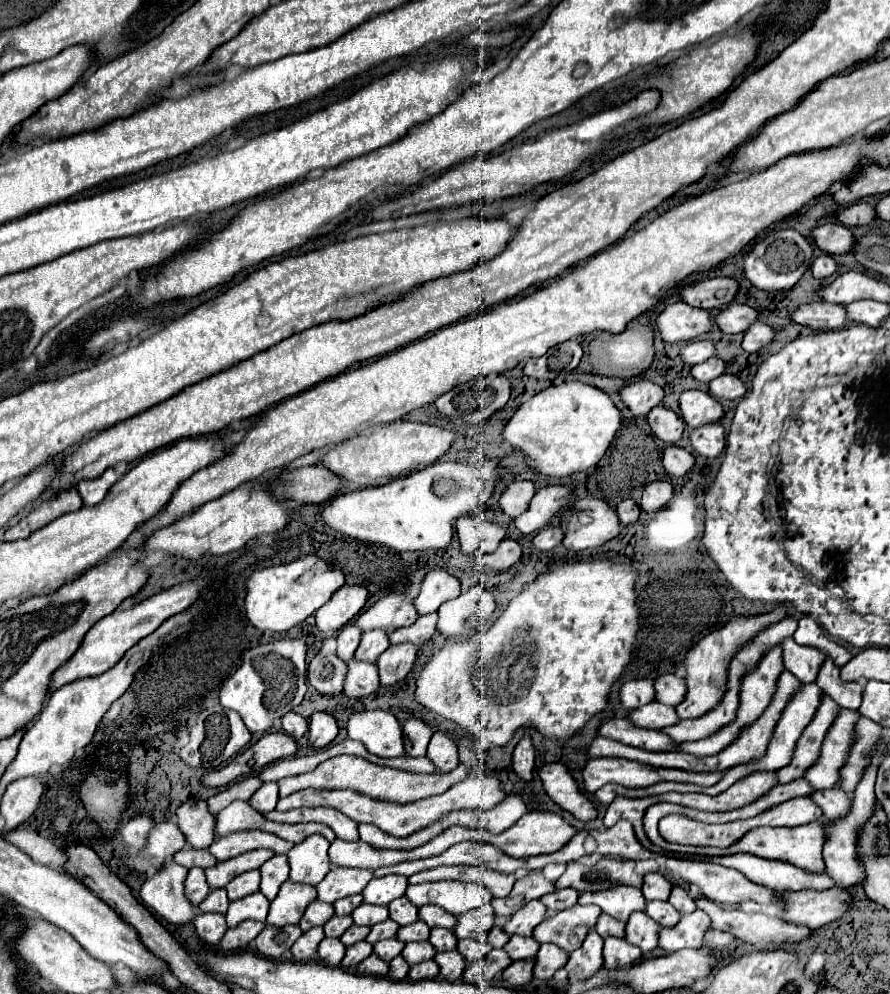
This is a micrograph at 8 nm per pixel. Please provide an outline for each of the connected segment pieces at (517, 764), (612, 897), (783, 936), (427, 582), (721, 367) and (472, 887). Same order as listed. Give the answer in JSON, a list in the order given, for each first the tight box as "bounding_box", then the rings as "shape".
[{"bounding_box":[513,735,535,781],"shape":[[[523,735],[513,751],[513,769],[525,781],[531,781],[531,771],[535,767],[535,747],[529,735]]]},{"bounding_box":[579,885,645,921],"shape":[[[619,885],[615,889],[605,889],[599,893],[581,893],[579,895],[579,905],[599,905],[603,913],[627,921],[627,917],[633,911],[643,911],[645,909],[645,899],[641,889],[637,887],[627,887]]]},{"bounding_box":[695,897,811,945],"shape":[[[699,897],[695,899],[695,905],[705,911],[709,917],[711,917],[711,927],[713,929],[719,929],[719,931],[727,931],[731,933],[733,937],[745,941],[745,943],[751,943],[751,945],[783,945],[783,943],[793,943],[793,941],[801,941],[805,939],[811,929],[807,927],[799,927],[799,925],[793,925],[793,923],[787,923],[779,917],[767,917],[763,913],[745,913],[741,909],[731,909],[731,907],[721,907],[721,905],[715,905],[713,901],[707,901],[705,897]]]},{"bounding_box":[415,569,459,615],"shape":[[[435,569],[429,571],[423,579],[421,591],[415,599],[415,609],[419,615],[427,615],[427,613],[435,613],[445,601],[451,601],[455,597],[459,597],[459,581],[449,575],[447,571]]]},{"bounding_box":[691,357,727,383],"shape":[[[711,357],[711,359],[707,359],[707,361],[703,361],[703,363],[695,365],[695,367],[691,367],[691,373],[693,373],[693,377],[695,377],[697,381],[709,383],[709,381],[713,381],[715,377],[723,375],[723,373],[725,373],[725,367],[727,367],[727,363],[725,363],[723,359]]]},{"bounding_box":[407,881,493,917],"shape":[[[437,881],[437,883],[421,883],[407,887],[407,899],[423,907],[427,903],[439,905],[441,909],[459,909],[453,915],[459,917],[483,903],[489,903],[493,897],[491,893],[477,883],[463,883],[463,881]]]}]

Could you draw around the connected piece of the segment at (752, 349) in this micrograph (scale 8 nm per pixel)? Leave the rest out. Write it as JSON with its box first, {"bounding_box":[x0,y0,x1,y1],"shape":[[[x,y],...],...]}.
{"bounding_box":[743,321,775,353],"shape":[[[757,321],[757,323],[751,325],[751,329],[745,331],[743,349],[749,351],[749,353],[757,353],[757,351],[769,347],[771,341],[773,341],[773,337],[775,337],[775,331],[769,325]]]}

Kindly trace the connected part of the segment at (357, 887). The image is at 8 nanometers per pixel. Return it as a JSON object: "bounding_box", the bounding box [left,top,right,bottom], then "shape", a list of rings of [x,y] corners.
{"bounding_box":[317,867,373,903],"shape":[[[333,867],[327,877],[317,885],[317,899],[323,903],[335,903],[337,899],[357,895],[373,879],[369,869]]]}

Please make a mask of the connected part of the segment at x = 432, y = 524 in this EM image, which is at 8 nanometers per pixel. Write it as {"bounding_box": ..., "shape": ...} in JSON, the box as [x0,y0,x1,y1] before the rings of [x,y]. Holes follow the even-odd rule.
{"bounding_box":[321,459,503,551],"shape":[[[487,459],[483,465],[473,465],[469,461],[443,461],[443,463],[435,463],[425,467],[423,471],[415,471],[409,477],[403,479],[395,479],[383,487],[367,487],[367,489],[357,489],[345,495],[339,495],[335,499],[331,499],[331,503],[321,511],[323,521],[337,529],[339,533],[345,533],[353,539],[359,541],[367,541],[367,543],[375,543],[375,545],[383,545],[389,547],[393,551],[435,551],[435,549],[445,549],[451,541],[453,541],[453,529],[459,517],[465,515],[475,515],[483,509],[483,503],[493,499],[495,487],[501,479],[503,473],[503,465],[497,459]],[[439,479],[453,479],[457,481],[457,489],[451,497],[437,497],[431,491],[433,481]]]}

